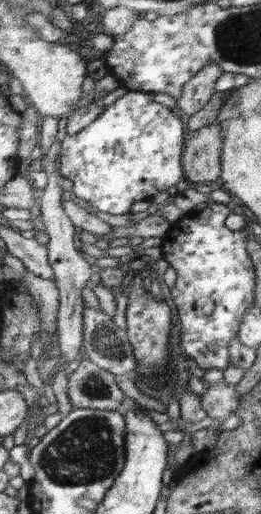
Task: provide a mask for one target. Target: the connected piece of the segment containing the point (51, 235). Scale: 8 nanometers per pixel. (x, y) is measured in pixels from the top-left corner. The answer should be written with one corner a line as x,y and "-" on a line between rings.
58,140
51,145
51,149
44,153
43,159
43,171
47,173
48,181
47,185
43,188
43,195
40,197
40,215
43,218
43,225
48,235
48,242
46,248
48,249
48,260
52,270
55,274
56,286
59,292
59,307
58,318
56,319
56,327
58,327
59,349
61,350
61,356
71,362
79,355
79,351
82,349
83,341
83,312
85,305
83,304
83,298
81,296
81,290
85,285
89,285
89,279
93,277
93,271
87,259
83,258
82,251
75,248
75,225
71,222
71,219
65,214
62,205
62,189
59,179
60,175
57,172
57,156
61,152
61,143

